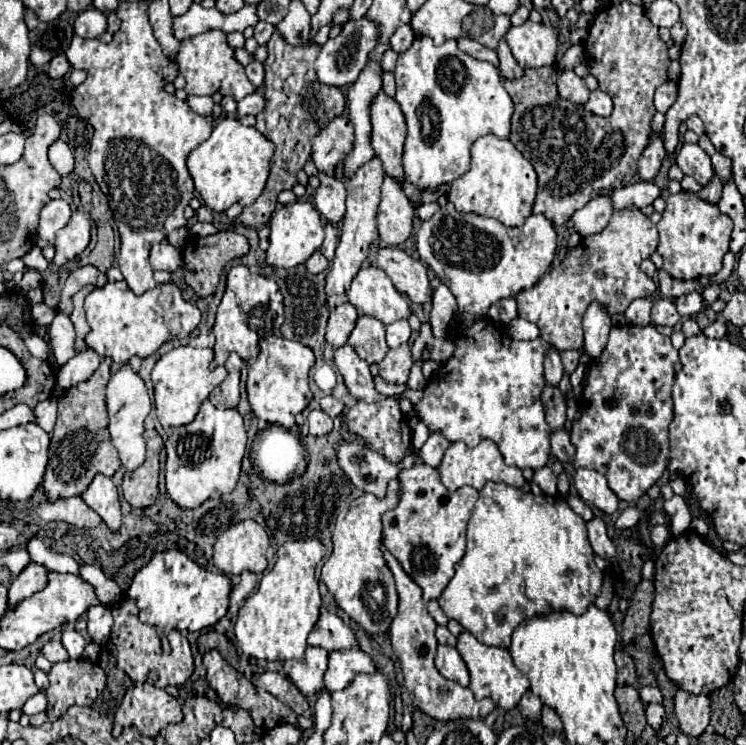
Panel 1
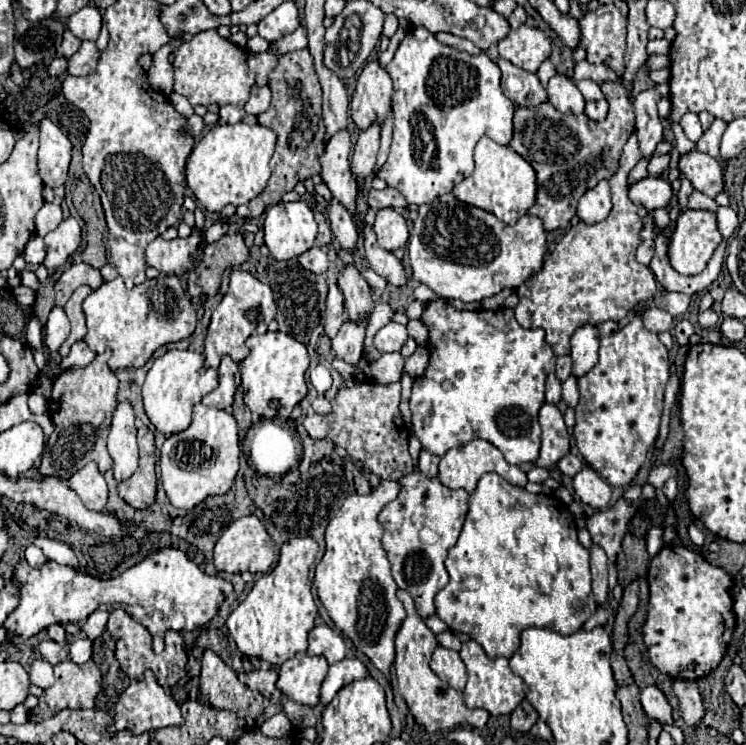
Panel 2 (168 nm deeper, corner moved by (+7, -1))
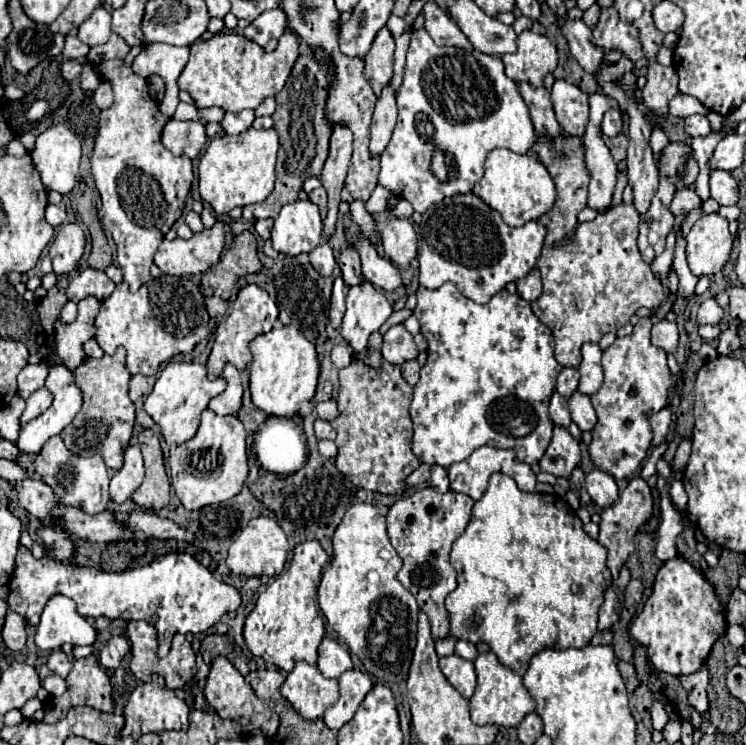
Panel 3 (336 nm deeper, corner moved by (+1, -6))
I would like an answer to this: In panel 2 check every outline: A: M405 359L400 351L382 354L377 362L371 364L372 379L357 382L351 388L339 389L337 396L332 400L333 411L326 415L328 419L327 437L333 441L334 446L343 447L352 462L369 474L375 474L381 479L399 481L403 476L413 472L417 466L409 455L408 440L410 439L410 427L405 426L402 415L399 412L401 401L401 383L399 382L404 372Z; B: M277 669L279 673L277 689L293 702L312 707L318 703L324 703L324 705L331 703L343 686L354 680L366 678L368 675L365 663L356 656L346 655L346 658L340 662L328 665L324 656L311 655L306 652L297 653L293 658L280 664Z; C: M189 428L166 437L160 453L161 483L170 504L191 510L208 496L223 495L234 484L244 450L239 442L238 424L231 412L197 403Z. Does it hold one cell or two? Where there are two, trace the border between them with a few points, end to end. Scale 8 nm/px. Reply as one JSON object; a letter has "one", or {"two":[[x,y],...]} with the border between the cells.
{"A":{"two":[[371,379],[381,384],[398,381]]},"B":{"two":[[328,665],[319,686],[320,702]]},"C":"one"}

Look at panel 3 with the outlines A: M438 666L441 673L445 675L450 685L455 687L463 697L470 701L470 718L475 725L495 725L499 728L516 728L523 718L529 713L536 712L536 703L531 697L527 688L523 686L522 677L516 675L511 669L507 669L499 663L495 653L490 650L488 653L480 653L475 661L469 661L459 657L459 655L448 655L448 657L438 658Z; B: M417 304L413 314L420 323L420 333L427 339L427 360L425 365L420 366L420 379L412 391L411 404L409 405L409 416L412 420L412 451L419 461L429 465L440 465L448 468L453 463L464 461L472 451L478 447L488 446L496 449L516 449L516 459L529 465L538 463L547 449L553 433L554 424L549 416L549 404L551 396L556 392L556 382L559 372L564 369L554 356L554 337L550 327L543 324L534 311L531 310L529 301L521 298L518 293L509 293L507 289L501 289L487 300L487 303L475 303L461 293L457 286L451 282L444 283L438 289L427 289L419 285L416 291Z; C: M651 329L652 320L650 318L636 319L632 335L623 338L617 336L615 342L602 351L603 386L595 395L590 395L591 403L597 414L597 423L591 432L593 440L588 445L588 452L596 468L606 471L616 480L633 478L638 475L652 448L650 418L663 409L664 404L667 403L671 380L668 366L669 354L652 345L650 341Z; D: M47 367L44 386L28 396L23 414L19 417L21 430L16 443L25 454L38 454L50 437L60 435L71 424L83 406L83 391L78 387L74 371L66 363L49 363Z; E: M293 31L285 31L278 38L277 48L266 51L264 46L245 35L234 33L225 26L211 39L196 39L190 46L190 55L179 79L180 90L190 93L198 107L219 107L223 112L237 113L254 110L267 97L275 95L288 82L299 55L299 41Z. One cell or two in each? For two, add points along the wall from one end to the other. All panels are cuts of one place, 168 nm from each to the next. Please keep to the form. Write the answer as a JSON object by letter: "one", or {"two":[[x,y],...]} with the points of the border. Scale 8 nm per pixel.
{"A":{"two":[[474,662],[476,684],[473,693],[467,699]]},"B":"one","C":"one","D":{"two":[[44,385],[52,395],[50,405],[21,428]]},"E":"one"}

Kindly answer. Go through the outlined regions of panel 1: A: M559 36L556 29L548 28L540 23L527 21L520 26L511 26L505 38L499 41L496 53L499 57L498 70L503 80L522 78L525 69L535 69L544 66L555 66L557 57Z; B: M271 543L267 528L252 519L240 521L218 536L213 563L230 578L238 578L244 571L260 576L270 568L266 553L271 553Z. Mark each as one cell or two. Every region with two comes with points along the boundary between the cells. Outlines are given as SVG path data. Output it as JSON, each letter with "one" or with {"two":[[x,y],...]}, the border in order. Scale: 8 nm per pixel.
{"A":{"two":[[505,38],[513,58],[524,69]]},"B":"one"}

